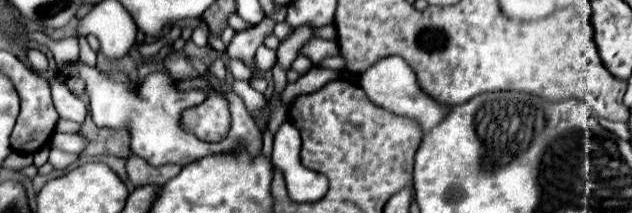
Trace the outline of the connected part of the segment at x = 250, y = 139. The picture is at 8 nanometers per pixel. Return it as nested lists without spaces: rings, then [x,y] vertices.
[[[80,61],[72,65],[58,65],[56,75],[60,81],[64,81],[70,87],[72,93],[76,95],[86,93],[90,97],[90,113],[94,105],[92,119],[98,127],[114,127],[114,129],[126,127],[132,137],[130,141],[132,153],[146,159],[152,167],[160,167],[166,163],[178,163],[184,167],[196,159],[218,155],[218,153],[234,153],[238,149],[244,149],[250,157],[256,157],[262,149],[262,135],[256,129],[252,117],[248,115],[242,99],[236,93],[226,95],[232,109],[232,127],[228,137],[222,143],[208,143],[194,137],[194,133],[188,133],[182,127],[182,113],[190,107],[200,105],[204,101],[204,93],[196,89],[176,91],[176,83],[164,73],[150,73],[142,83],[142,87],[138,89],[130,89],[124,75],[100,73],[96,67],[88,67]]]

